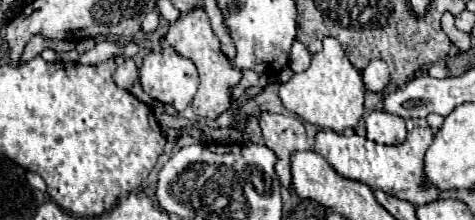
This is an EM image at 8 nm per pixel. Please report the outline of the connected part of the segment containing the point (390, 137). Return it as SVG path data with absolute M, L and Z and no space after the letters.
M379 109L369 113L365 125L367 125L367 139L381 145L401 145L407 135L405 119Z

